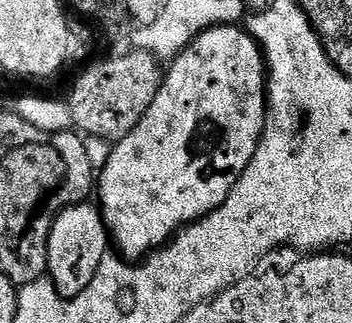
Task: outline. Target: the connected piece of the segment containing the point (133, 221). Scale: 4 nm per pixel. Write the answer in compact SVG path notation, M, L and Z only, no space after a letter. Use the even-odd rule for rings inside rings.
M220 24L204 30L196 38L190 39L189 44L179 53L171 66L166 67L165 77L159 83L159 91L154 100L151 101L150 108L143 113L143 119L128 132L124 138L118 139L111 150L111 155L107 158L103 170L97 174L97 205L103 217L103 224L107 227L110 241L113 243L120 255L127 260L143 260L148 257L156 248L162 248L179 233L180 230L191 225L192 222L199 221L207 214L212 214L222 202L227 199L231 189L237 184L237 180L249 168L253 156L257 152L259 143L263 136L263 117L265 114L265 94L262 86L265 82L265 63L263 51L259 49L258 42L247 33L246 29L233 26L235 24Z

